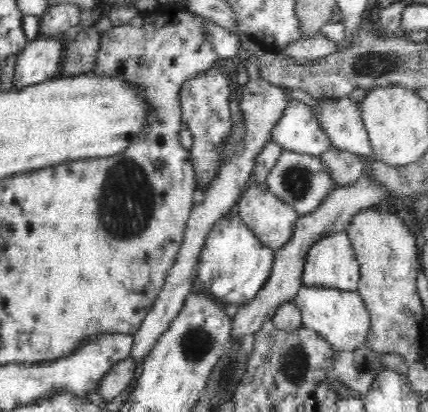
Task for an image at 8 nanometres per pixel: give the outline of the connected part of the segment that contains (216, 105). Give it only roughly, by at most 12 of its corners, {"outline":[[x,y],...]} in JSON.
{"outline":[[218,66],[180,88],[197,189],[216,179],[233,124]]}

